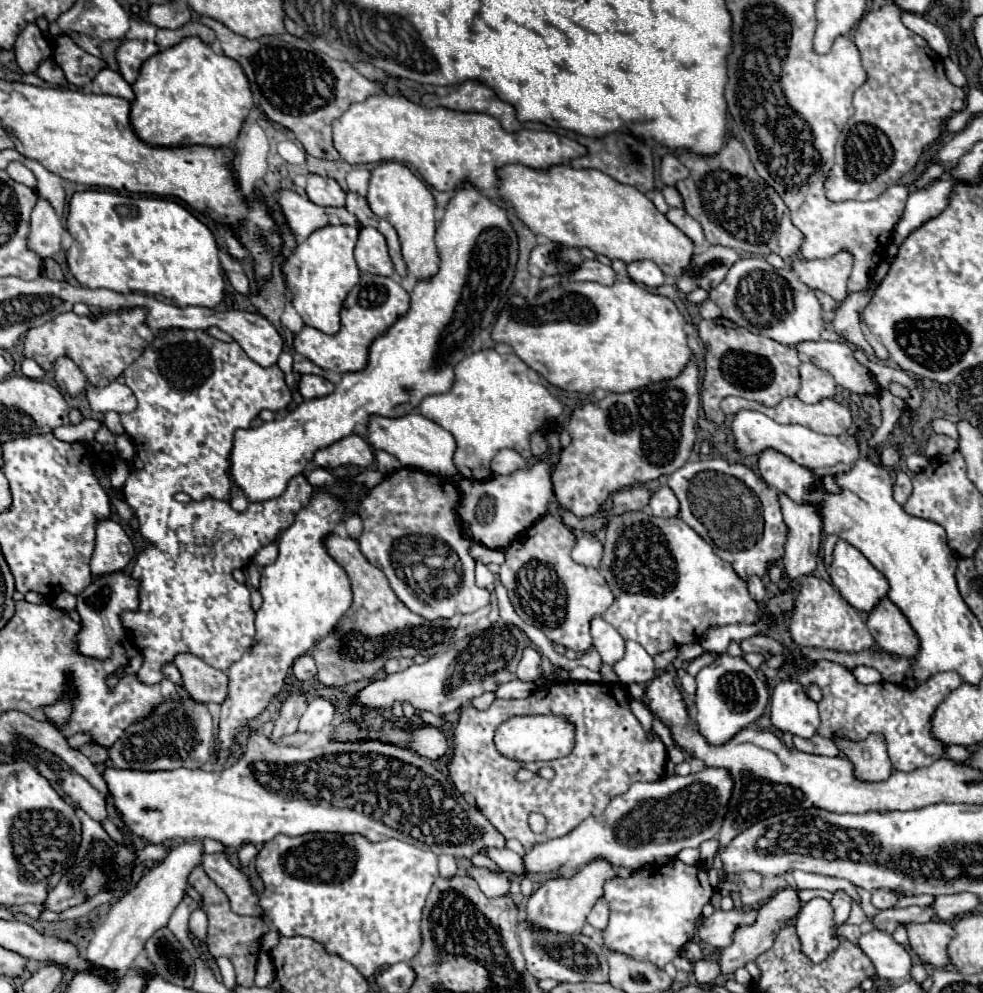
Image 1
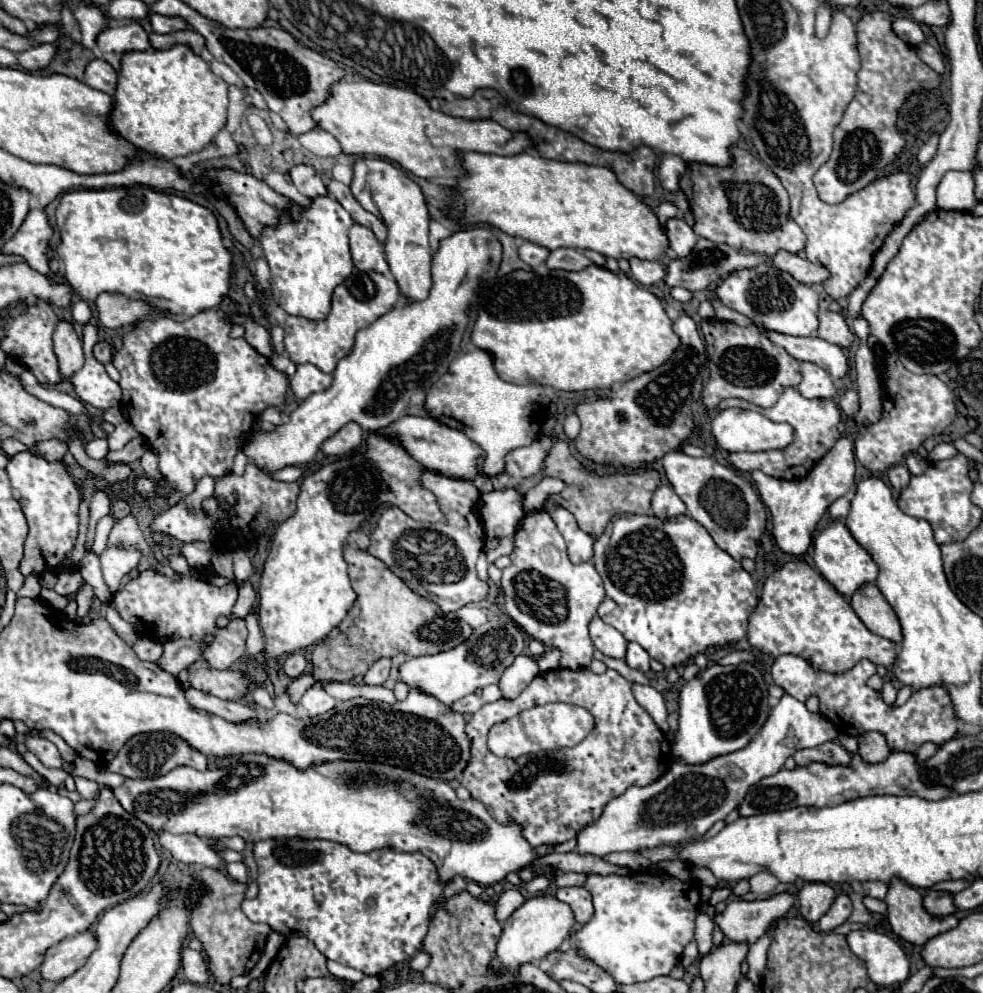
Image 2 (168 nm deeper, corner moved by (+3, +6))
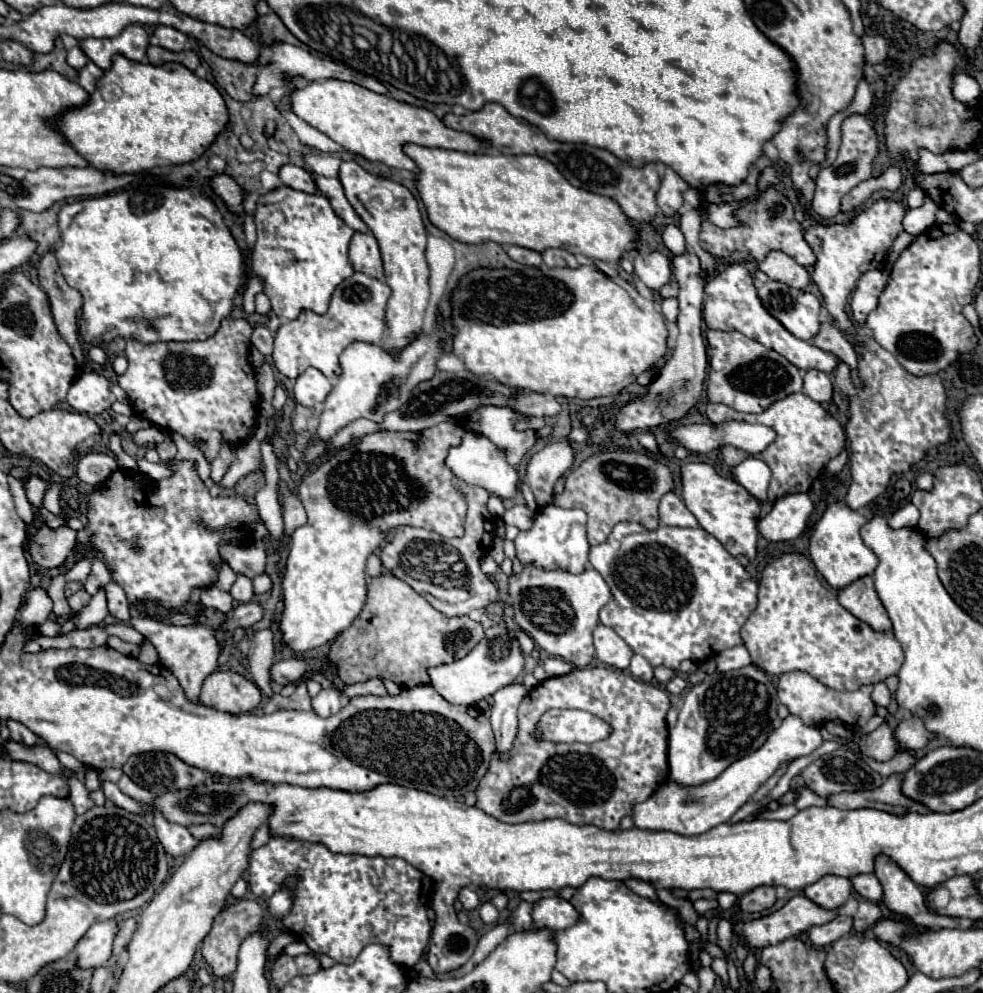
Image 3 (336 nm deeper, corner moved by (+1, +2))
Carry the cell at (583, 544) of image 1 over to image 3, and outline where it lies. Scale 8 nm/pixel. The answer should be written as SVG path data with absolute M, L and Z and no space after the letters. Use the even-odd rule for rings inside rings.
M548 504L534 516L532 528L520 532L514 542L516 542L518 560L522 566L534 564L536 568L542 568L542 570L558 568L570 574L580 574L586 570L588 550L590 550L590 544L586 540L586 512L566 510L566 508Z

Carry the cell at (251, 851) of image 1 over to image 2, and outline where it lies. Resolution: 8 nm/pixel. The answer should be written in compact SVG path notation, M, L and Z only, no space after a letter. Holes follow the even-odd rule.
M232 862L232 864L228 864L228 874L230 874L234 880L238 880L238 882L246 882L248 870L246 870L246 866L244 866L242 862Z

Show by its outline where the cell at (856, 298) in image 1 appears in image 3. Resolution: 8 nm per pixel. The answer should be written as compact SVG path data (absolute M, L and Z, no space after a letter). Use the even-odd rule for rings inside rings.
M824 322L820 326L820 332L814 336L814 346L818 346L824 352L834 354L838 360L846 362L854 372L856 372L856 352L852 348L852 344L844 338L844 334L830 322Z

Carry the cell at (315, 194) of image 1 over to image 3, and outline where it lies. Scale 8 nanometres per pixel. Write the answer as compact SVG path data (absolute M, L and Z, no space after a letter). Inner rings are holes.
M294 164L282 166L280 172L278 172L278 178L284 186L290 186L294 190L302 190L302 192L310 192L310 194L316 192L314 176L308 170L300 168L300 166L294 166Z

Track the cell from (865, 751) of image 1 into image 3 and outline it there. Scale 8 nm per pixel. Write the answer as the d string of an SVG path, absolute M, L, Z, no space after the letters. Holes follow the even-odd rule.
M882 722L874 732L870 732L866 736L866 744L860 750L866 756L874 758L874 760L880 760L880 762L890 760L896 754L896 750L898 750L898 744L894 740L892 728L886 722Z

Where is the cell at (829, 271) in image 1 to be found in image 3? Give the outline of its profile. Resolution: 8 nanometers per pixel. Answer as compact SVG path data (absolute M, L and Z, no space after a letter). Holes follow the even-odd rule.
M770 252L766 256L766 260L762 260L758 264L758 268L770 278L770 280L778 280L784 282L792 288L806 288L810 284L810 276L808 270L804 266L800 266L794 258L790 258L784 252Z

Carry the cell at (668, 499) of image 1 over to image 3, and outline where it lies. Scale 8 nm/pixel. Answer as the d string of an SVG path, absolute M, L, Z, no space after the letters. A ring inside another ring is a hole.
M668 492L660 500L660 522L666 526L682 526L682 528L696 528L698 520L694 514L684 506L682 498L674 492Z

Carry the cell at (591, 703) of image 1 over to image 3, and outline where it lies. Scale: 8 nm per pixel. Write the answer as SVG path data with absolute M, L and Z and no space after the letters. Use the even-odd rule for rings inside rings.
M600 666L600 668L574 668L566 676L548 678L540 682L532 692L526 694L518 708L518 736L514 740L512 758L500 760L498 754L492 756L490 768L482 778L476 796L476 806L486 814L502 820L506 824L522 824L532 820L564 818L572 824L594 824L604 830L618 830L624 816L632 816L634 804L646 800L656 788L660 788L668 778L668 726L666 712L670 700L664 690L652 686L650 682L636 680L622 670ZM550 708L580 708L596 714L612 726L612 734L594 744L554 744L536 742L534 732L540 716Z

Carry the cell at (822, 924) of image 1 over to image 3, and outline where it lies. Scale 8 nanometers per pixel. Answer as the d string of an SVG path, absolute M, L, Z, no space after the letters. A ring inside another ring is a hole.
M822 876L822 880L804 888L804 894L822 908L840 908L846 904L852 884L844 876Z

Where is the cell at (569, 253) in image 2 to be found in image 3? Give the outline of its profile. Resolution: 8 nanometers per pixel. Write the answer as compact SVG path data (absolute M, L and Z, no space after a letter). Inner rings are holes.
M546 248L542 252L542 260L548 264L548 266L568 266L568 268L576 268L578 262L574 258L574 254L562 250L562 248Z

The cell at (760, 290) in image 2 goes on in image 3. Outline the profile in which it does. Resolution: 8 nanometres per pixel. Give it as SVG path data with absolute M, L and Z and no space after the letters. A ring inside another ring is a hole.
M768 280L758 288L758 296L766 310L778 318L796 338L810 342L820 328L820 302L806 290L790 288L788 284Z

